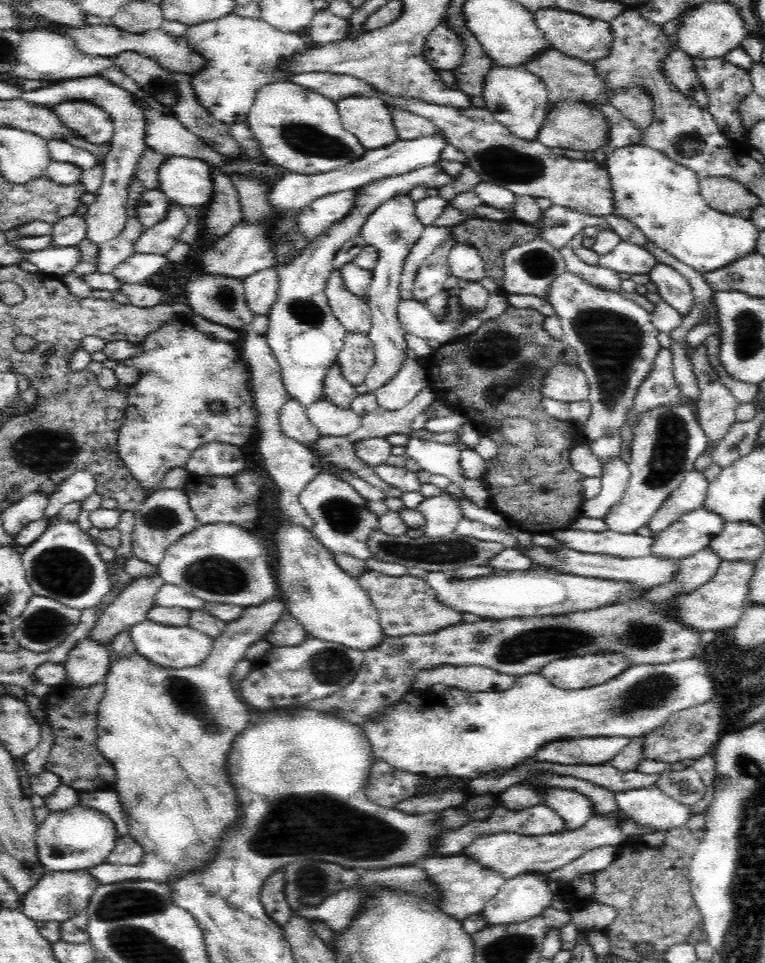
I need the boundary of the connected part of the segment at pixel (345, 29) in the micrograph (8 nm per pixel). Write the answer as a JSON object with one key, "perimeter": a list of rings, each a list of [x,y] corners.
{"perimeter":[[[322,8],[315,12],[310,23],[308,40],[316,43],[329,43],[350,36],[349,19],[334,14],[330,8]]]}

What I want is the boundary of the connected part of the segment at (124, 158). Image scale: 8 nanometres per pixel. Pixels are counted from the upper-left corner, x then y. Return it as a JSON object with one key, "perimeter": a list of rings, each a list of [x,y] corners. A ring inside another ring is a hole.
{"perimeter":[[[99,76],[64,80],[64,82],[52,84],[48,88],[40,88],[34,91],[22,92],[17,98],[32,106],[43,106],[53,109],[62,102],[68,100],[81,100],[89,102],[98,109],[102,109],[113,122],[113,137],[109,142],[108,152],[105,156],[101,185],[97,190],[96,202],[88,205],[85,216],[88,220],[87,238],[98,245],[119,238],[126,229],[128,223],[127,212],[127,184],[131,176],[135,174],[135,168],[146,150],[144,144],[144,121],[142,113],[132,104],[130,92],[126,92]]]}

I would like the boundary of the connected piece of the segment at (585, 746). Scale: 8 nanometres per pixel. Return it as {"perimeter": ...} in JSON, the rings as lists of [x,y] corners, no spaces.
{"perimeter":[[[630,736],[564,737],[540,746],[534,762],[570,764],[604,764],[631,744]]]}

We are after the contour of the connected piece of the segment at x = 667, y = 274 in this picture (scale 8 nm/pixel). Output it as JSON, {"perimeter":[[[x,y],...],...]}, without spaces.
{"perimeter":[[[657,265],[650,272],[650,281],[658,288],[661,300],[677,310],[681,320],[688,318],[696,306],[696,298],[688,281],[667,265]]]}

